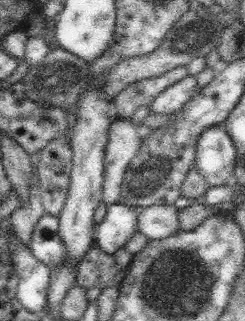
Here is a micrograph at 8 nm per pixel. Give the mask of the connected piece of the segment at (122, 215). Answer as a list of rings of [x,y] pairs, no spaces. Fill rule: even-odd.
[[[116,202],[108,206],[106,215],[95,227],[95,241],[104,252],[114,254],[137,232],[140,208]]]

